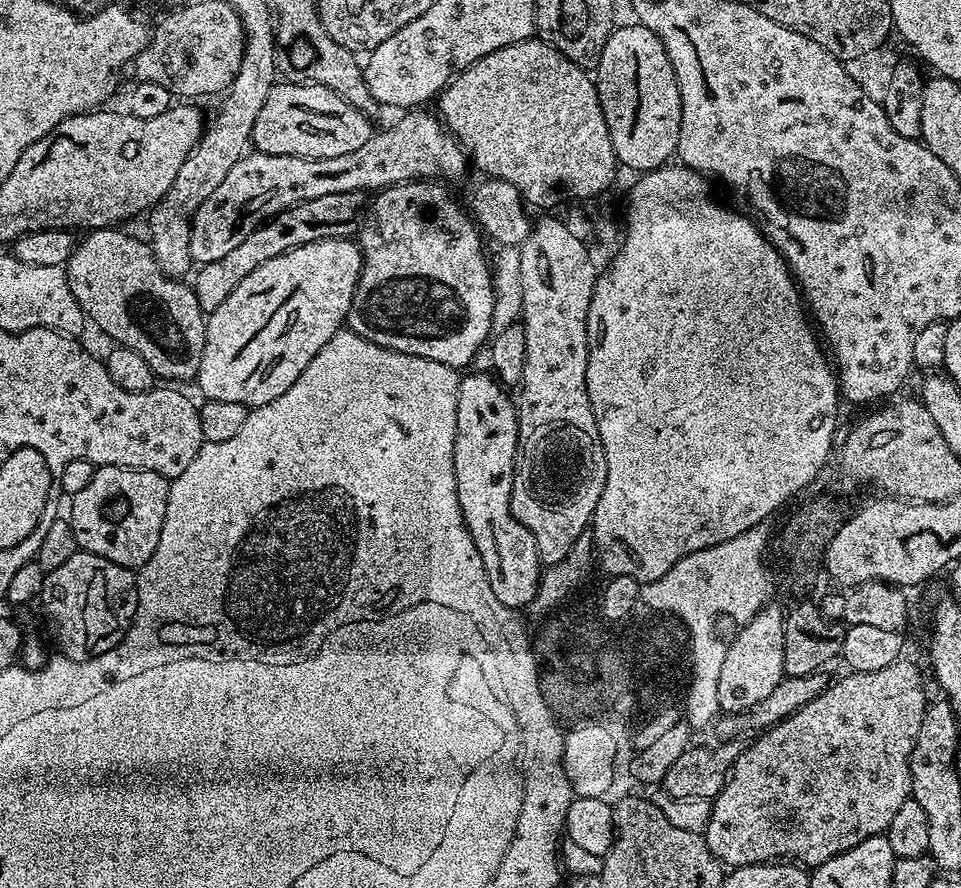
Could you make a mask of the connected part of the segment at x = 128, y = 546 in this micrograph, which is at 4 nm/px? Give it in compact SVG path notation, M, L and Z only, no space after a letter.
M113 464L97 467L94 478L90 478L89 484L78 490L78 494L70 500L70 523L74 530L77 549L98 554L123 568L139 570L158 546L158 534L162 534L162 522L166 518L169 483L169 477L159 476L141 468L123 468Z

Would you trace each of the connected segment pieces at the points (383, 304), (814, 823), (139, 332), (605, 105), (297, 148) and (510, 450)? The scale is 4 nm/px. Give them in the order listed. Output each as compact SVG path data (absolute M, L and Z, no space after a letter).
M440 182L394 184L391 188L379 189L373 195L376 196L373 200L371 197L367 209L368 221L358 228L358 243L364 265L350 302L346 328L383 348L414 354L418 358L430 358L460 370L463 364L475 358L476 351L480 347L483 349L493 335L491 318L494 314L495 290L493 269L489 258L484 257L485 241L479 227L443 187L447 188Z
M907 658L890 662L890 666L882 666L882 670L869 672L849 671L841 680L833 679L822 694L815 696L806 706L802 706L794 714L779 720L771 728L761 731L752 745L741 747L738 758L732 763L728 772L728 780L722 790L711 801L708 823L704 825L704 841L710 850L719 858L721 864L732 868L741 868L751 864L767 864L769 862L795 862L805 869L815 870L830 858L858 846L866 838L884 834L890 826L894 814L898 814L898 806L910 799L912 783L910 782L910 754L914 750L914 742L918 738L918 730L922 730L922 718L926 707L924 700L924 680L920 672Z
M113 226L111 228L94 228L87 234L75 241L72 253L66 265L68 274L68 281L70 282L70 290L74 294L74 298L78 298L78 306L82 306L85 317L89 321L92 320L109 336L110 339L116 340L115 342L121 348L129 348L138 354L142 354L142 358L146 358L146 362L150 366L150 370L164 382L176 382L172 380L188 380L191 381L198 374L200 363L202 362L202 350L206 350L206 326L208 321L206 313L202 310L202 306L198 306L198 298L196 297L195 287L184 285L185 281L180 278L173 278L163 272L158 266L158 262L154 258L151 247L147 243L144 244L136 236L127 236L126 233L120 232L119 227Z
M631 23L625 28L613 27L610 38L602 50L602 58L595 66L594 79L617 161L623 167L625 164L626 167L633 168L633 173L643 174L652 172L673 159L682 118L682 102L674 66L662 42L651 30L644 28L640 23Z
M277 83L270 90L262 111L258 114L258 122L254 122L251 147L266 154L290 154L298 158L338 158L338 154L351 154L359 150L365 142L370 142L374 131L373 121L359 112L350 102L346 102L329 88L317 84Z
M472 372L460 381L454 438L454 482L464 524L468 528L470 538L474 538L474 546L478 546L478 554L488 575L490 590L494 590L494 598L498 598L502 606L524 610L531 605L536 592L540 589L542 565L538 554L538 542L534 542L534 534L530 534L530 530L526 530L526 526L522 526L522 522L514 518L510 506L512 483L516 473L520 417L513 397L512 400L508 397L511 396L509 389L505 388L495 375L485 372Z

